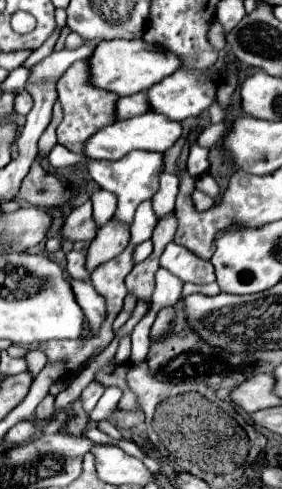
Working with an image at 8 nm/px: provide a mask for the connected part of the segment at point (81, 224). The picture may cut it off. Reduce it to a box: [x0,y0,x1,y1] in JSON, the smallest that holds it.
[62,201,98,243]

